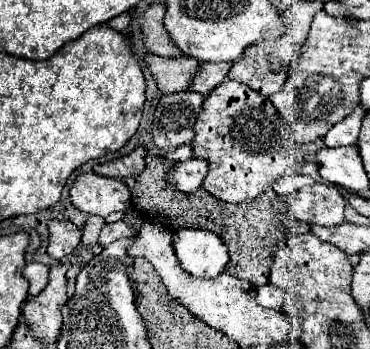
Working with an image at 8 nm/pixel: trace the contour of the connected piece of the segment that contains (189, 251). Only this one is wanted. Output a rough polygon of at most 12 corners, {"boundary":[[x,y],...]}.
{"boundary":[[202,228],[174,232],[182,268],[216,278],[228,264],[226,244]]}

